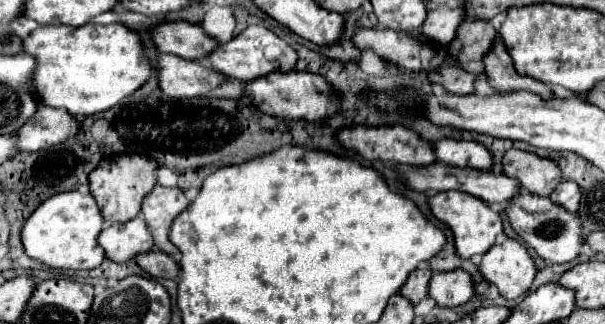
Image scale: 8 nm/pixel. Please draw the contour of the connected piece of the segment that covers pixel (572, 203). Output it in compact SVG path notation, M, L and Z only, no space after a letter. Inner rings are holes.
M562 181L552 193L550 193L550 201L564 207L566 211L578 211L578 205L580 205L580 191L578 191L578 185L576 183L570 183L570 181Z

